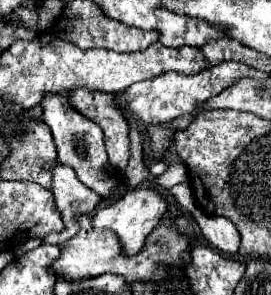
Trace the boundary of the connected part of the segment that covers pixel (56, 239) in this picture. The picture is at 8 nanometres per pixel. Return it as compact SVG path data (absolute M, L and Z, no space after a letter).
M56 165L52 171L52 195L54 195L56 209L64 219L64 231L51 233L42 240L43 243L50 245L62 245L64 241L72 239L80 229L76 217L90 215L96 211L98 205L110 201L98 197L98 193L92 193L92 189L84 187L78 181L76 173L64 165Z

